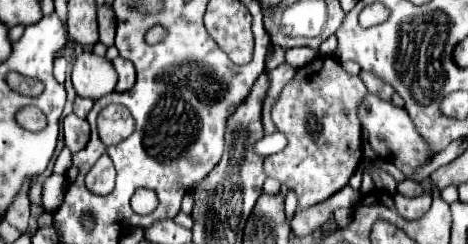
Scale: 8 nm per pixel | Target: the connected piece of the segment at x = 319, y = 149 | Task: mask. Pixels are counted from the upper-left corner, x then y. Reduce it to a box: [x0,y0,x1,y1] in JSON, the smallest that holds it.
[265,55,367,209]

